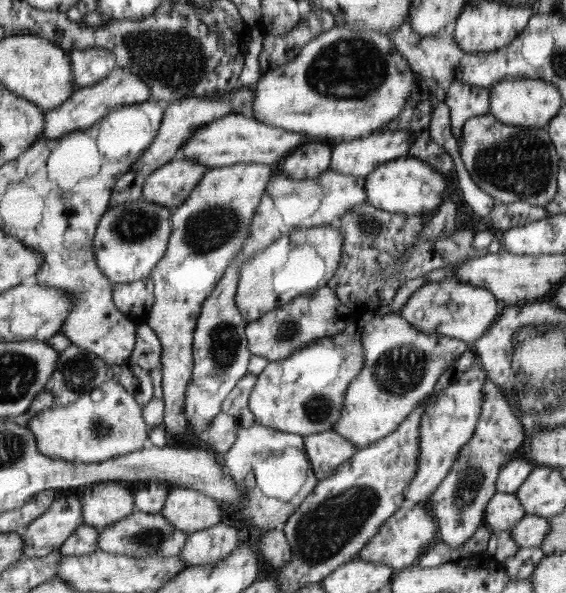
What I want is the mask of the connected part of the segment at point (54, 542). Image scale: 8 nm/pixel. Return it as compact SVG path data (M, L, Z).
M61 496L57 502L52 504L49 511L40 516L39 519L27 527L25 534L21 534L24 544L25 557L40 557L51 554L59 550L60 546L67 542L68 538L84 524L84 506L79 498L67 498Z

